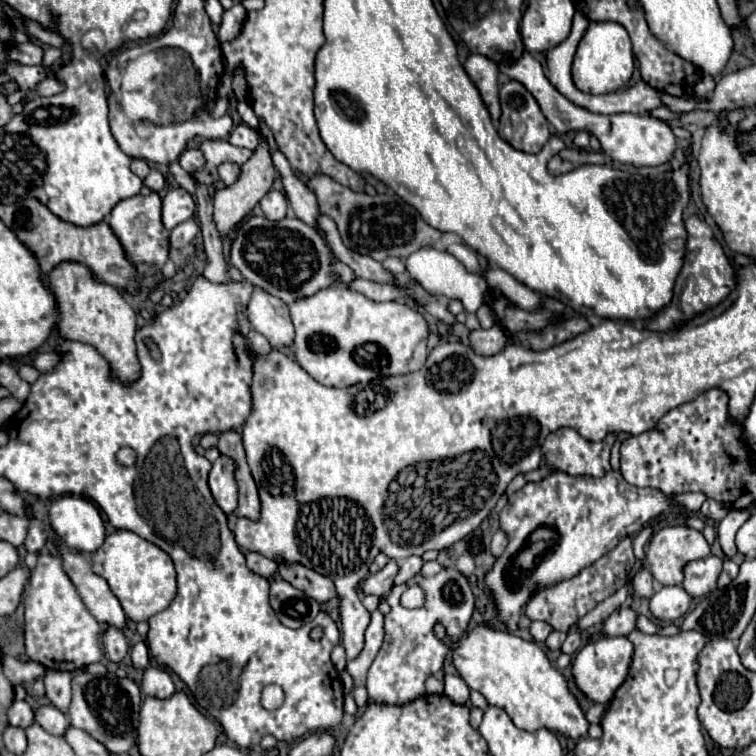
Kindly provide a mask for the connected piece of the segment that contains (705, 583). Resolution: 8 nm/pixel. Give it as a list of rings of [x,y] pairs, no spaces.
[[[707,556],[701,560],[687,562],[683,566],[683,588],[691,598],[699,598],[717,588],[717,576],[721,574],[723,560],[717,556]]]

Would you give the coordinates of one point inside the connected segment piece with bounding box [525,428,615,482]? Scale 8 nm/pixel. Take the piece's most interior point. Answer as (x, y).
(565, 450)

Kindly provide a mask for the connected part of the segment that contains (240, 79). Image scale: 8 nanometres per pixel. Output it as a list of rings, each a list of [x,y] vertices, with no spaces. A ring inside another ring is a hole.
[[[235,68],[235,72],[233,72],[233,94],[239,100],[247,98],[247,82],[245,82],[245,70],[243,68]]]

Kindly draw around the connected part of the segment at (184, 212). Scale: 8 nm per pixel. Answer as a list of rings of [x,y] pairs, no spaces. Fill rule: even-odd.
[[[183,188],[169,190],[163,198],[163,224],[167,230],[173,230],[177,224],[195,216],[195,200]]]

